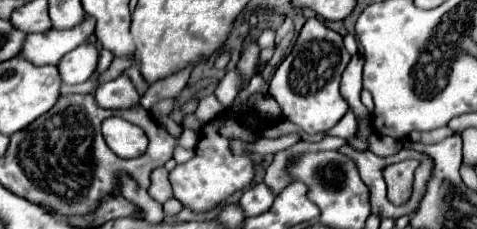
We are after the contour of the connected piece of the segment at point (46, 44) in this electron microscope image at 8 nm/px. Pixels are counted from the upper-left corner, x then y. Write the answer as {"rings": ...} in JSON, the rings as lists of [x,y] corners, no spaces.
{"rings":[[[86,16],[86,20],[72,30],[48,30],[42,34],[28,34],[22,44],[20,56],[34,66],[58,64],[66,52],[86,42],[86,38],[94,32],[94,26],[94,18]]]}

